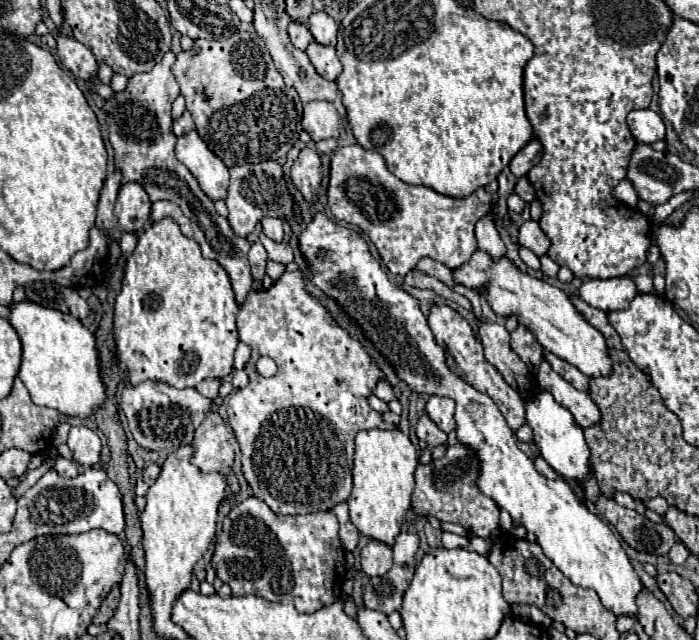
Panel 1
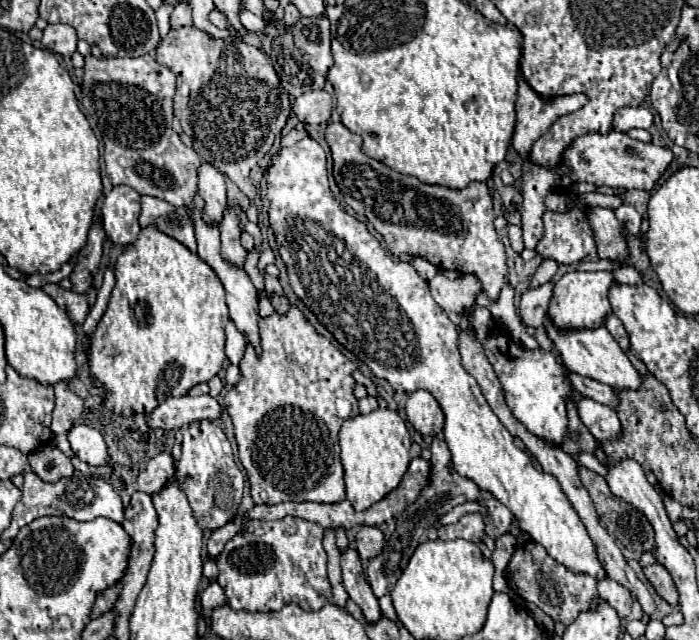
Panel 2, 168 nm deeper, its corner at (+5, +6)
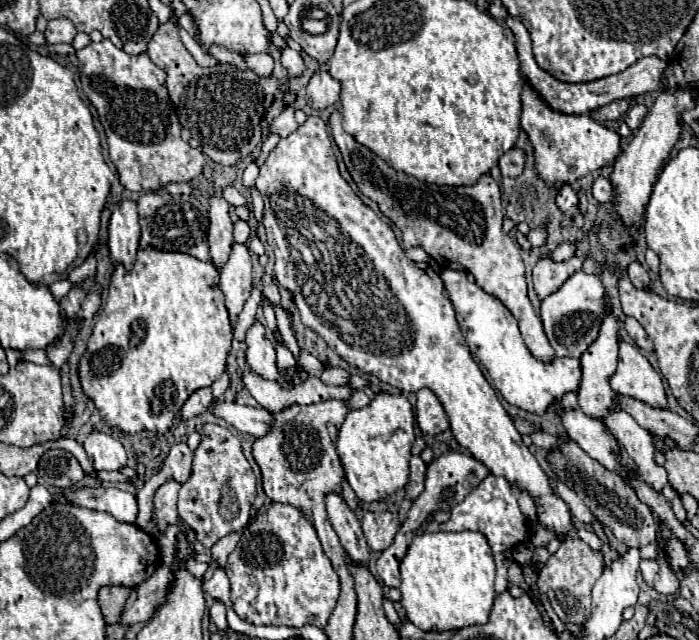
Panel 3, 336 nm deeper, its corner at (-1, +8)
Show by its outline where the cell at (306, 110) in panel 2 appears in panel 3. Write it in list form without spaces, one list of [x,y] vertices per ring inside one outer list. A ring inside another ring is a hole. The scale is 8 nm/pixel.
[[[320,68],[312,74],[308,82],[308,104],[316,110],[330,108],[340,98],[340,82],[330,76],[326,68]]]

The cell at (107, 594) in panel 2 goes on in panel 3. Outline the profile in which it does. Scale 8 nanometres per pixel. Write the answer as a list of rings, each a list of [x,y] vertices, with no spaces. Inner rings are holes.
[[[104,586],[98,594],[98,604],[102,608],[106,624],[116,624],[120,620],[120,614],[124,610],[126,598],[130,596],[130,590],[124,586]]]

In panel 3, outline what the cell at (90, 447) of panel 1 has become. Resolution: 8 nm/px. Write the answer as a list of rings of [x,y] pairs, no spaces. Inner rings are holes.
[[[90,432],[84,442],[86,454],[92,458],[96,470],[122,470],[126,466],[124,446],[110,434]]]

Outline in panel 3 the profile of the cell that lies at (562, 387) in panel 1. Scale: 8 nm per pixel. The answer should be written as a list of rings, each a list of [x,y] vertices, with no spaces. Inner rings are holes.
[[[614,410],[606,418],[606,426],[614,434],[614,438],[624,446],[628,456],[636,462],[640,476],[648,480],[648,484],[652,484],[656,490],[662,490],[668,484],[668,478],[666,468],[654,462],[654,436],[646,428],[638,426],[636,420],[624,410]]]

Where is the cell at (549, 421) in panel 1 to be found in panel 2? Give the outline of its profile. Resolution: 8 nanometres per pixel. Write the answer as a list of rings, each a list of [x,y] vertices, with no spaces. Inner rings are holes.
[[[478,306],[474,310],[474,332],[476,332],[476,338],[484,344],[486,356],[494,366],[498,380],[502,382],[510,412],[514,414],[516,420],[520,420],[528,428],[528,432],[542,438],[546,444],[562,446],[568,436],[566,396],[570,392],[570,386],[564,380],[566,370],[556,362],[556,358],[550,352],[524,350],[516,342],[508,340],[504,334],[492,332],[494,326],[496,324],[490,318],[490,312]]]

